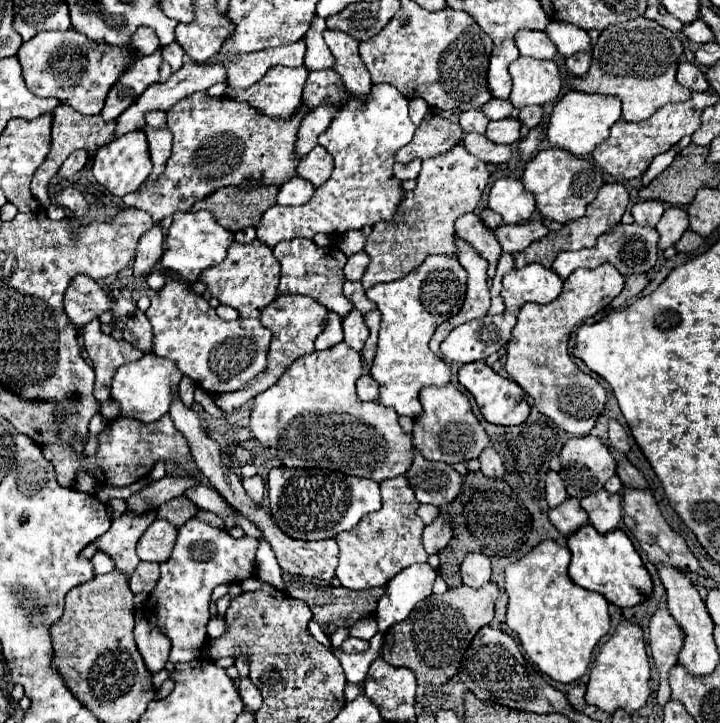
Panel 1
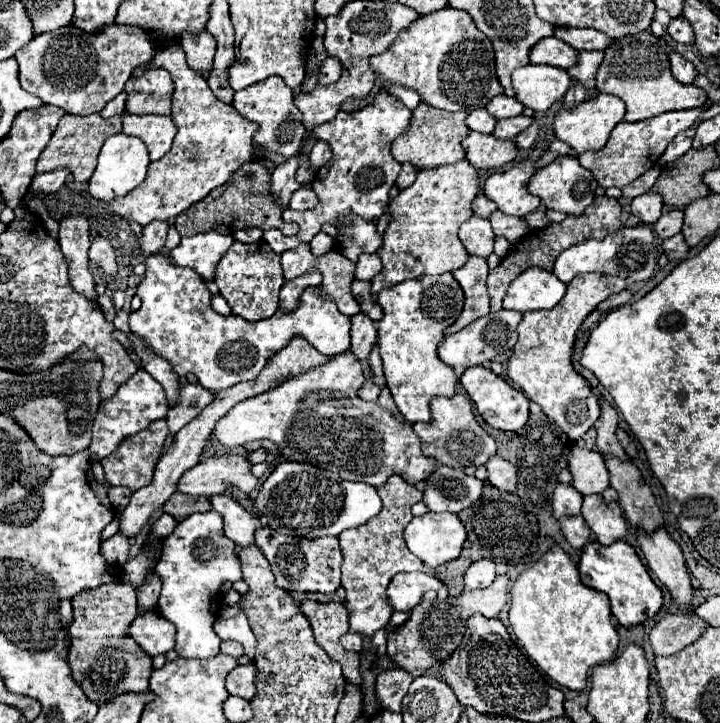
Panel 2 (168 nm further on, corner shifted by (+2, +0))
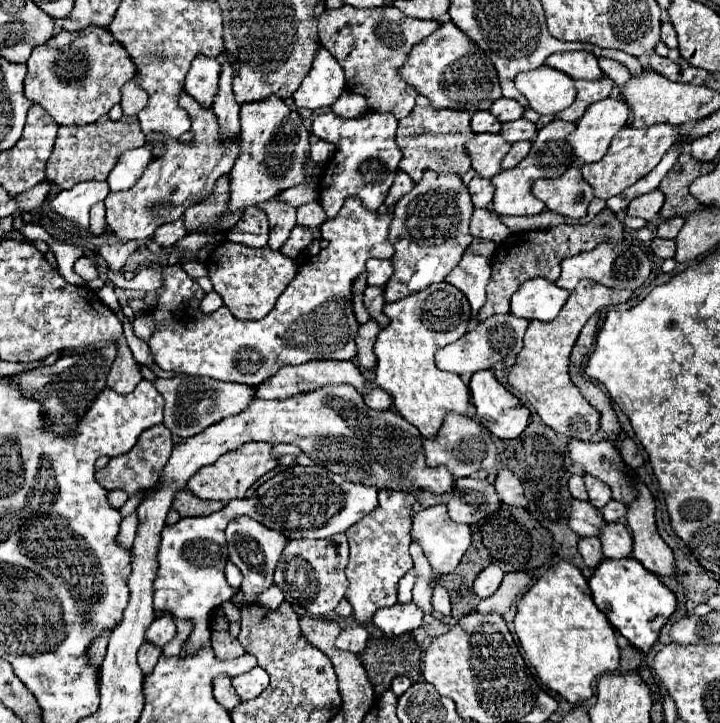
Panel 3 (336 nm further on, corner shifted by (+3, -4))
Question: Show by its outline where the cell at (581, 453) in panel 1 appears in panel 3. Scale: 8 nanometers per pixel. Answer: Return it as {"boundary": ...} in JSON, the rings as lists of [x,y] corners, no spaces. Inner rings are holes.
{"boundary":[[[584,474],[584,480],[586,480],[588,494],[590,494],[588,500],[596,508],[602,508],[602,506],[606,506],[612,500],[612,492],[610,492],[610,488],[604,482],[600,482],[600,480],[596,480],[594,476],[588,476],[588,474]]]}

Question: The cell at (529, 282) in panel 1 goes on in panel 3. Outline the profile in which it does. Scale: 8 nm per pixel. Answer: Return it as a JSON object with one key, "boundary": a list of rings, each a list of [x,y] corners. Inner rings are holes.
{"boundary":[[[532,278],[512,296],[512,314],[524,320],[550,322],[566,304],[570,292],[544,278]]]}

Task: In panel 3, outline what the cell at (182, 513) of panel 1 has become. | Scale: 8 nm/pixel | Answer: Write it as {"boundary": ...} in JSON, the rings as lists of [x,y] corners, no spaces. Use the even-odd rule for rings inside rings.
{"boundary":[[[180,490],[176,492],[176,498],[174,498],[174,504],[172,508],[176,512],[180,512],[180,516],[208,516],[208,514],[214,514],[218,512],[220,508],[224,508],[224,502],[218,502],[218,500],[202,500],[198,496],[194,496],[190,490]]]}

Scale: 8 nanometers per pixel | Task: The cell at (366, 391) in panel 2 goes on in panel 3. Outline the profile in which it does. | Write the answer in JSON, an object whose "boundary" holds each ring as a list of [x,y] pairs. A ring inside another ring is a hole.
{"boundary":[[[372,388],[368,394],[364,394],[364,400],[370,408],[374,410],[390,410],[392,408],[392,398],[390,394],[386,394],[382,388]]]}

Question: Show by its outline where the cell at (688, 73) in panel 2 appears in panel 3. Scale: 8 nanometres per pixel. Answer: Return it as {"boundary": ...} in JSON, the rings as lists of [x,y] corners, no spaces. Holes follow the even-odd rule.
{"boundary":[[[652,54],[646,66],[648,66],[650,70],[662,74],[664,78],[672,80],[672,82],[678,82],[678,78],[680,78],[680,64],[674,62],[674,60],[670,60],[670,58],[662,58],[662,56],[658,56],[658,54]]]}

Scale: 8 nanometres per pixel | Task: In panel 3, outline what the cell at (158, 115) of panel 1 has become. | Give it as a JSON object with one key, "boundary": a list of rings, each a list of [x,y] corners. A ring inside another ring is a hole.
{"boundary":[[[136,78],[126,82],[122,88],[122,102],[120,102],[124,114],[126,116],[138,114],[142,108],[146,108],[146,104],[148,104],[148,94],[136,84]]]}

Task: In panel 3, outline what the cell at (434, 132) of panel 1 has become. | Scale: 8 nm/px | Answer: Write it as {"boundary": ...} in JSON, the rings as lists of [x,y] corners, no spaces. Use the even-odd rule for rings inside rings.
{"boundary":[[[426,96],[416,98],[416,108],[402,120],[398,120],[396,144],[404,158],[400,160],[400,170],[406,172],[414,182],[422,180],[424,170],[434,170],[438,174],[458,174],[464,176],[472,164],[466,152],[466,142],[474,136],[470,130],[470,114],[464,110],[434,108]]]}

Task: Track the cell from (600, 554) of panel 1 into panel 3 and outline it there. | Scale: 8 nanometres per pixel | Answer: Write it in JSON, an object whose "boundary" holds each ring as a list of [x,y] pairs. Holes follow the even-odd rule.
{"boundary":[[[604,560],[588,580],[594,604],[606,614],[610,624],[640,652],[650,652],[656,644],[662,626],[676,612],[676,596],[660,578],[646,570],[638,560]]]}

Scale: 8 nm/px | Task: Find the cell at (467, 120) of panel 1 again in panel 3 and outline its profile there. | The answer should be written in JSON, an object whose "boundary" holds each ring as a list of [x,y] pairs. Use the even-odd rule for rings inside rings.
{"boundary":[[[476,112],[472,116],[472,132],[500,132],[500,122],[490,112]]]}

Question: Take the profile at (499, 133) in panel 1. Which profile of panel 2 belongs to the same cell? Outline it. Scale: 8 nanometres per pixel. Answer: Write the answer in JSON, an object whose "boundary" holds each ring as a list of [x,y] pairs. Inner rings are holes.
{"boundary":[[[515,116],[515,118],[505,118],[505,120],[497,120],[497,126],[493,130],[493,136],[499,140],[513,140],[519,132],[523,132],[523,128],[527,128],[531,124],[529,116]]]}

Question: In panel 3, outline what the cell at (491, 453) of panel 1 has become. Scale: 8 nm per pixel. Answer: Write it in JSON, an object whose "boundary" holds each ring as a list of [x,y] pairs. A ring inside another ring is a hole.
{"boundary":[[[500,470],[494,486],[496,486],[496,492],[504,504],[520,506],[520,508],[528,506],[528,500],[524,496],[524,488],[522,488],[520,480],[510,470]]]}

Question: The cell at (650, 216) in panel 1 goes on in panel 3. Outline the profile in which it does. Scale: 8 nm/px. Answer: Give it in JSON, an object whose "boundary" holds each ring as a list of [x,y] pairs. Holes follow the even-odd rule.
{"boundary":[[[654,190],[644,196],[634,198],[626,212],[628,212],[628,216],[640,216],[644,220],[652,220],[660,212],[662,204],[664,204],[664,194],[660,190]]]}

